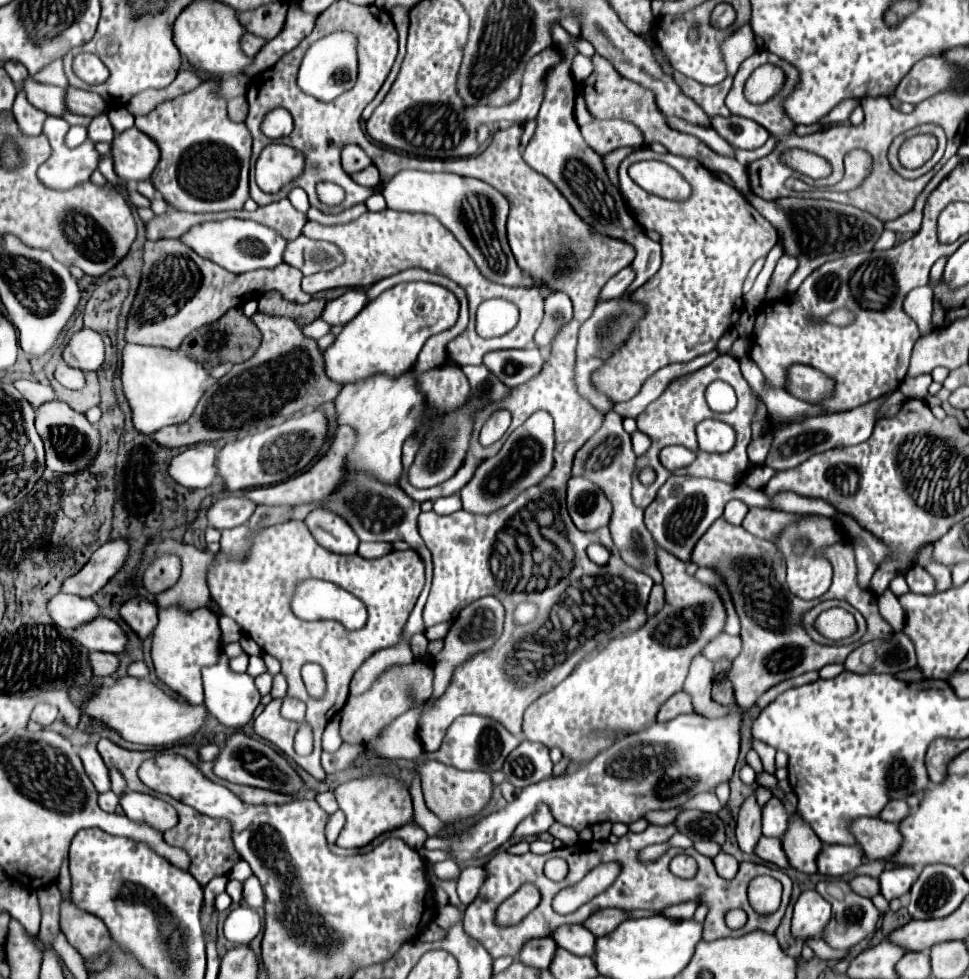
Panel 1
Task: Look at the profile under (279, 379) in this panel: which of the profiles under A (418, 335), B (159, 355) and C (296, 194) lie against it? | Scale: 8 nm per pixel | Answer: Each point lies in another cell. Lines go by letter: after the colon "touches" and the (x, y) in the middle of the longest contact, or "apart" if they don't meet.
A: touches (326, 374)
B: touches (189, 417)
C: apart

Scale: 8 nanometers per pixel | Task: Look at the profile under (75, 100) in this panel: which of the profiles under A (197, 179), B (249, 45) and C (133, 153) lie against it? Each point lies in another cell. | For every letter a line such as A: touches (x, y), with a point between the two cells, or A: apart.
A: apart
B: apart
C: apart

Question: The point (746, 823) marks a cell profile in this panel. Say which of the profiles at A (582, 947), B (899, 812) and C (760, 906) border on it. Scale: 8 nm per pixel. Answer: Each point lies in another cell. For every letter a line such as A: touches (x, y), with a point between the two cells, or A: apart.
A: apart
B: apart
C: apart

